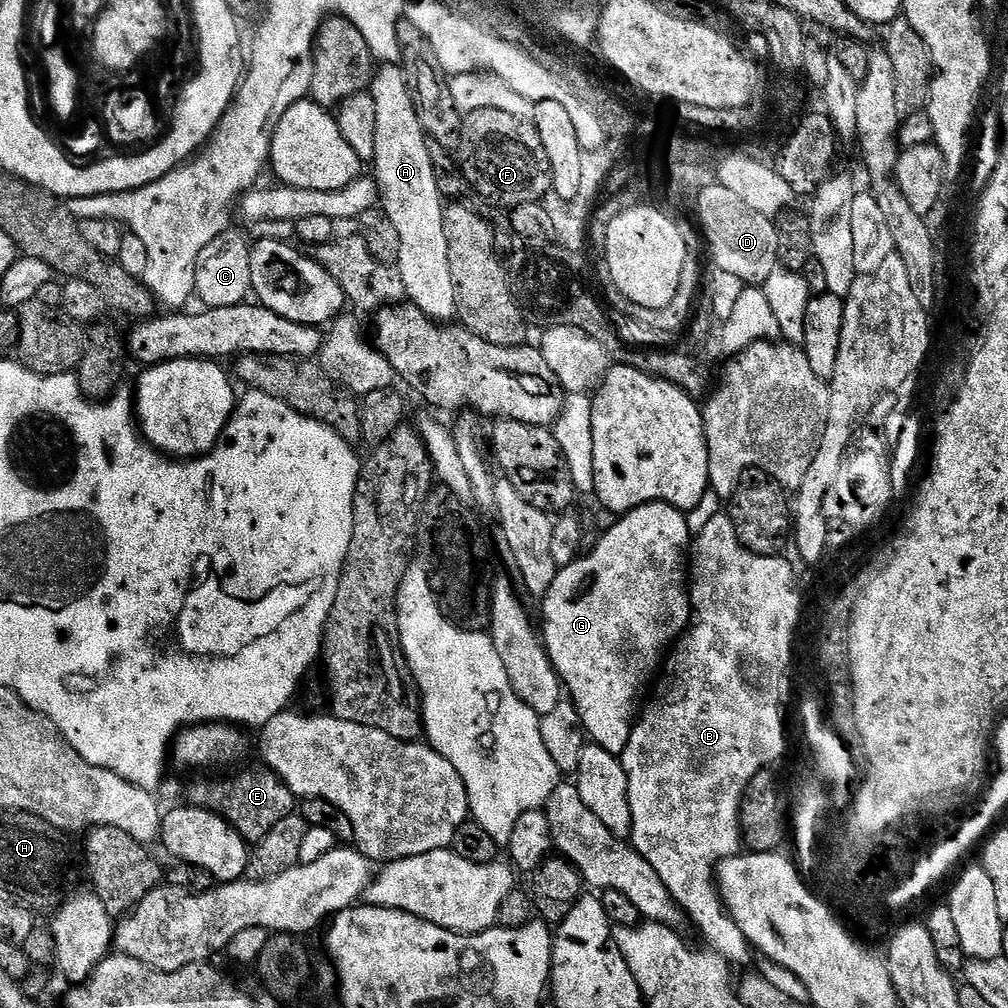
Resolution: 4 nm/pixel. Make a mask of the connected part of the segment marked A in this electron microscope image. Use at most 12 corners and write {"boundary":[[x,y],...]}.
{"boundary":[[403,67],[379,69],[374,179],[405,297],[457,317],[429,137]]}

